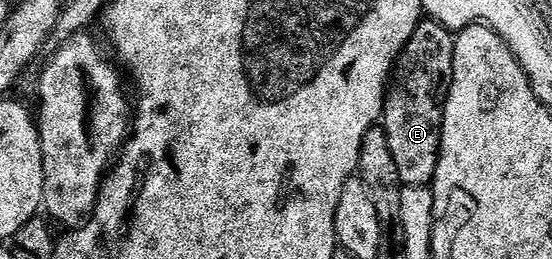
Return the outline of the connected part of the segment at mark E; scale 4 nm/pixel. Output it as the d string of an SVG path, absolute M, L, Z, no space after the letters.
M429 17L423 18L412 37L408 37L403 45L402 52L394 61L394 70L390 72L380 123L386 133L388 149L392 151L392 161L396 163L396 173L407 187L430 187L434 182L438 154L442 148L442 118L452 81L454 41L455 36L447 27Z

